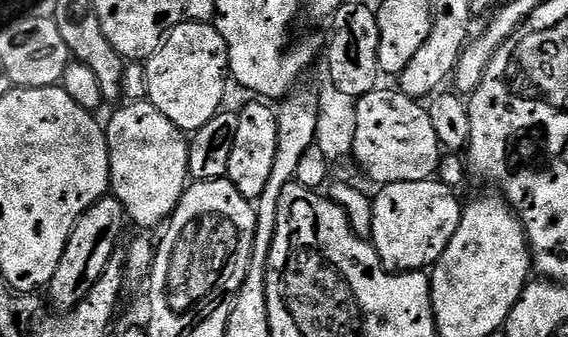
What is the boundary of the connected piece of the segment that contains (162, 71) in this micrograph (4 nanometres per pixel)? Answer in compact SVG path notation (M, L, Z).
M186 20L175 26L163 43L153 52L153 56L146 59L147 72L147 97L146 101L156 106L161 113L169 116L178 130L194 132L205 128L209 120L213 120L215 114L224 109L223 97L227 94L227 82L229 83L229 71L227 68L227 45L221 36L221 32L209 22L188 22Z

